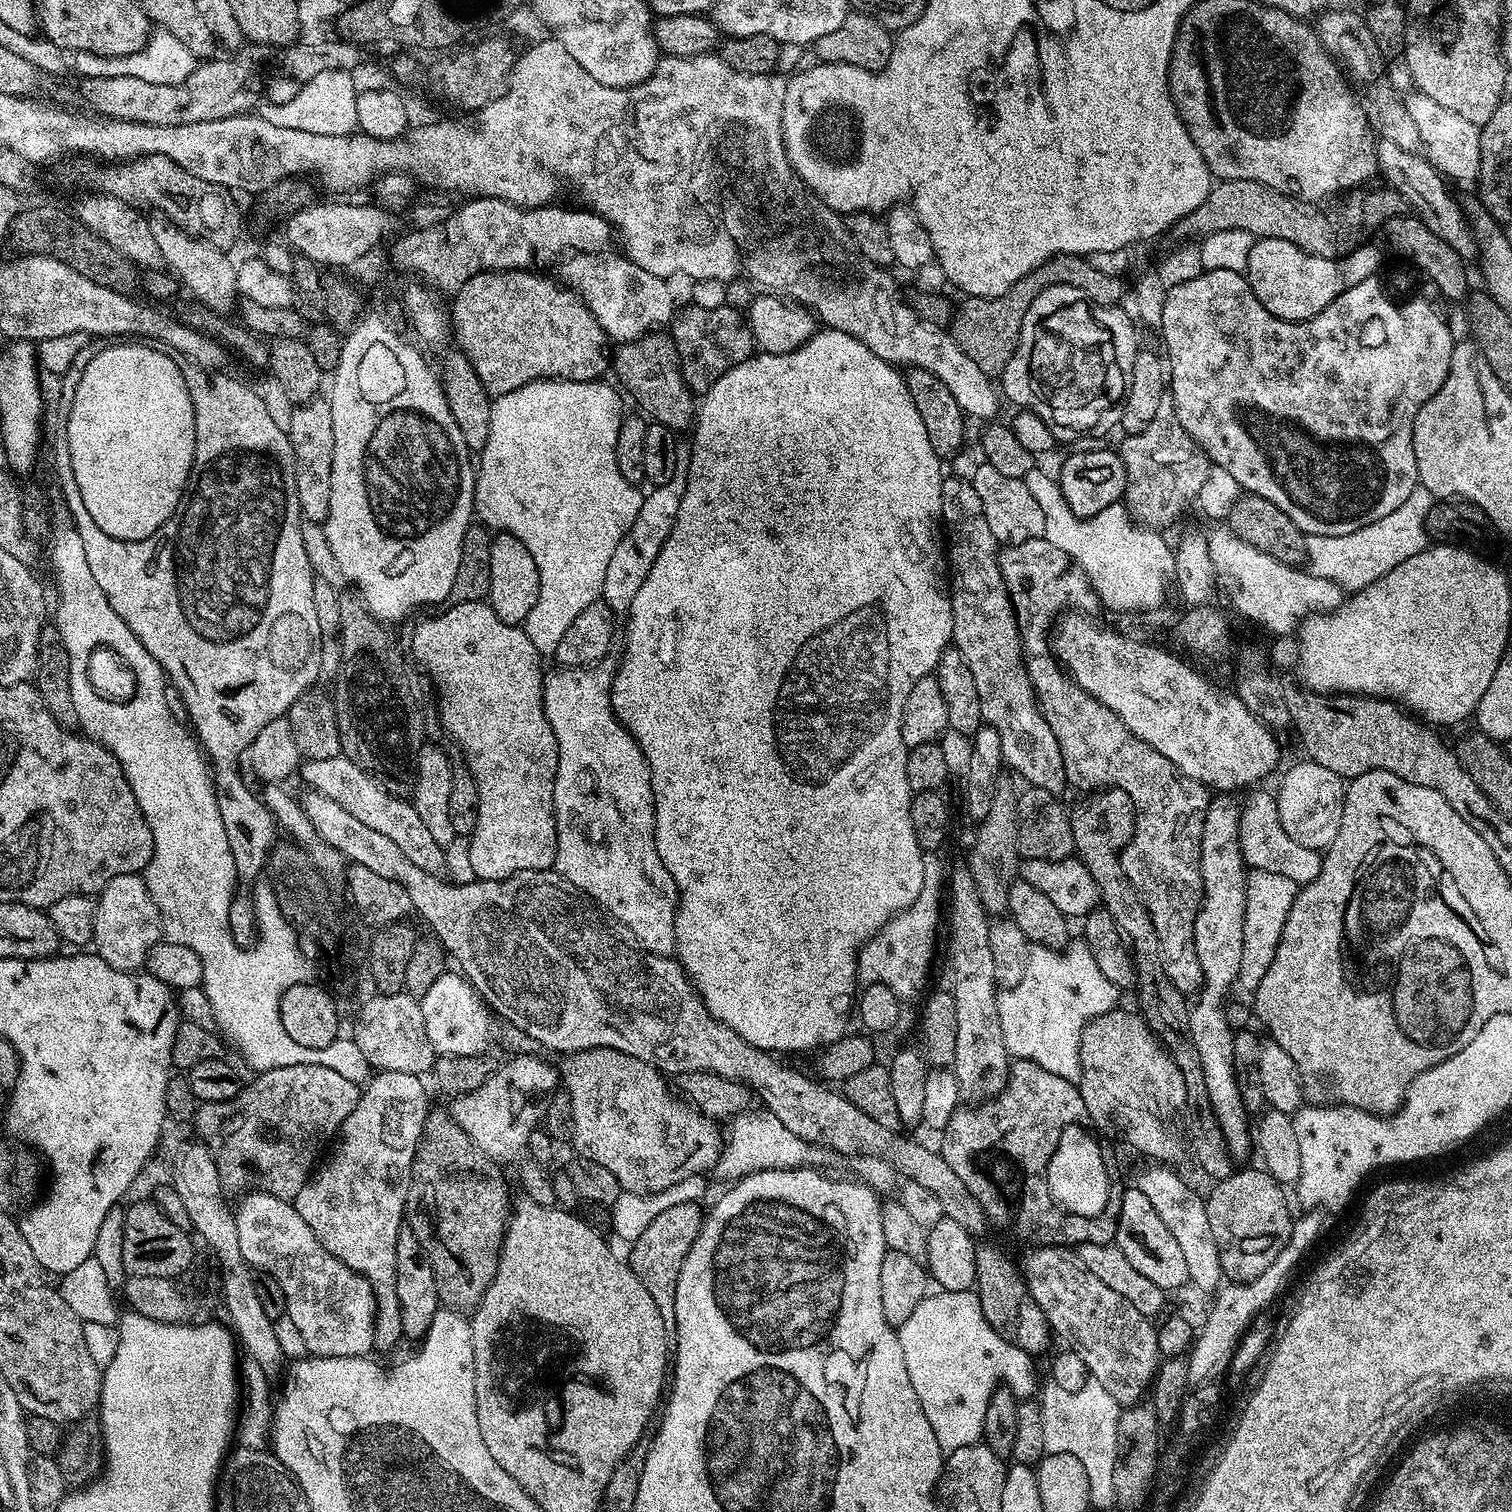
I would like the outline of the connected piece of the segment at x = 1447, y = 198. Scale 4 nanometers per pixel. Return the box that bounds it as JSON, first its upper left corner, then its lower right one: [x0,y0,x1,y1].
[1376,140,1478,262]

